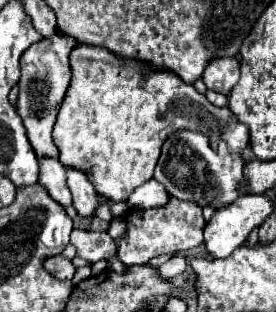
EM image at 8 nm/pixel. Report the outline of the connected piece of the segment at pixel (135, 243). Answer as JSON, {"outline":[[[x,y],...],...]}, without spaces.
{"outline":[[[168,196],[168,202],[158,208],[150,210],[140,210],[140,208],[130,208],[124,214],[124,220],[128,224],[124,236],[116,238],[116,258],[124,262],[126,266],[132,264],[144,264],[154,256],[162,254],[178,254],[192,250],[202,244],[202,224],[206,222],[202,216],[202,208],[196,202],[188,200],[178,200],[176,196]]]}

